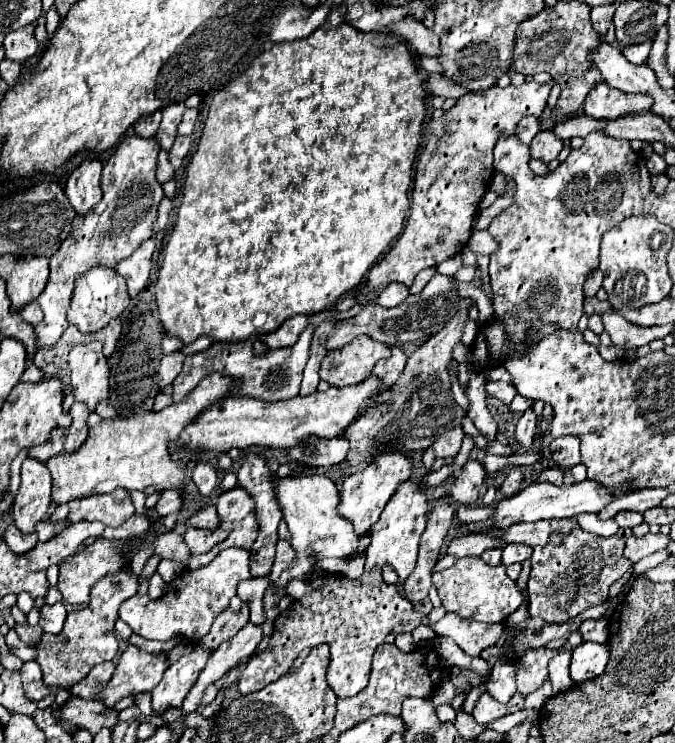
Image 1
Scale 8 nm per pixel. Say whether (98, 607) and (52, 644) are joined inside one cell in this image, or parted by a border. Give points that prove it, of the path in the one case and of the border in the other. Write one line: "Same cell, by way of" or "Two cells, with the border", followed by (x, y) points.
Same cell, by way of (91, 619), (75, 636), (65, 650)

